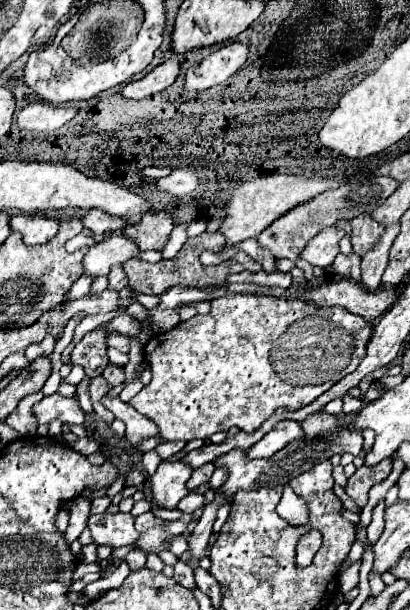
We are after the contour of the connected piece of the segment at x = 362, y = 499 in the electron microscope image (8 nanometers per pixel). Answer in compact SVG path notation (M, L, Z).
M384 460L380 462L380 466L374 466L374 468L368 468L368 466L362 466L358 468L350 478L348 478L348 484L346 484L345 492L356 502L358 508L364 508L366 506L366 500L368 500L368 490L382 482L392 470L392 460Z

